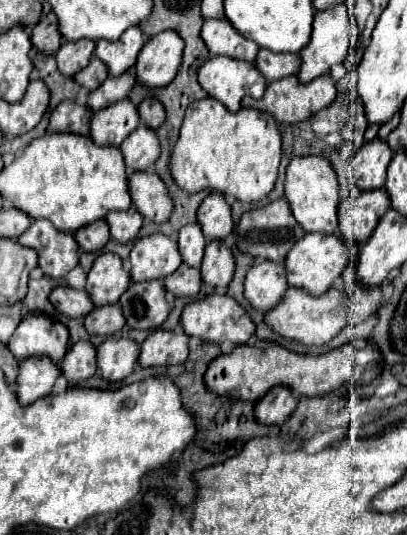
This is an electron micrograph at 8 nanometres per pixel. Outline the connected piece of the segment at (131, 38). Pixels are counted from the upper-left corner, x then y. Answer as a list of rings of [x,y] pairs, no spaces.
[[[133,26],[133,28],[127,28],[117,42],[99,40],[95,44],[95,56],[107,66],[111,76],[119,76],[127,72],[131,66],[135,66],[135,58],[143,48],[143,44],[145,44],[145,38],[139,26]]]

